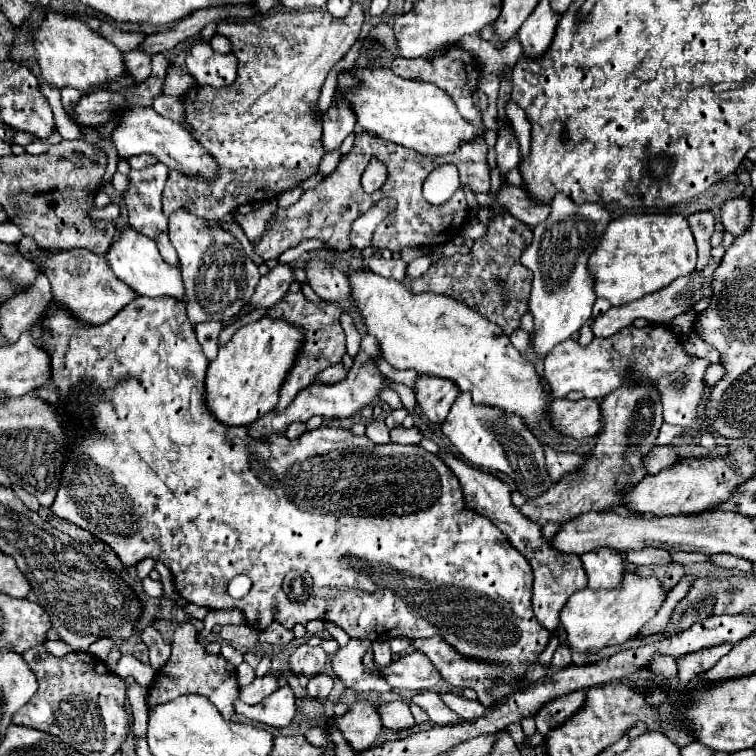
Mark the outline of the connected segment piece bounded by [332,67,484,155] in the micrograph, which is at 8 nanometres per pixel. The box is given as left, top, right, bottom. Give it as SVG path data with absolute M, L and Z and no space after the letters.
M384 67L352 69L350 75L358 81L358 85L346 89L344 93L338 93L340 87L336 87L332 103L344 99L352 107L358 125L372 135L400 143L422 155L448 155L484 133L484 127L474 127L466 121L458 113L454 101L432 83L414 83L410 79L396 77Z

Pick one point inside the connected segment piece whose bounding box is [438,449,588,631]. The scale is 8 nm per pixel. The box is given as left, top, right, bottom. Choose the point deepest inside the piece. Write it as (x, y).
(557, 575)

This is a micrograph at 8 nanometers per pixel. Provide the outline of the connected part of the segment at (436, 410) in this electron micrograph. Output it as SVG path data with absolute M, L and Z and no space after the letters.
M418 375L414 381L416 403L432 423L442 423L446 419L452 401L458 397L458 393L460 391L456 383L452 383L450 379Z

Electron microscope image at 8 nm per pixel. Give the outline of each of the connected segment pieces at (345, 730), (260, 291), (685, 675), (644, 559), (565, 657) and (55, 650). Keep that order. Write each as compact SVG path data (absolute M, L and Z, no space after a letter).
M358 701L348 709L348 713L332 717L332 725L340 729L344 739L348 739L348 743L352 743L356 751L372 747L374 739L382 731L382 721L376 711L376 705L368 701Z
M276 265L268 271L268 275L264 275L252 295L252 299L248 301L248 305L244 305L244 309L268 309L274 303L278 303L284 293L288 291L290 283L294 281L292 269L288 265Z
M722 643L722 645L716 645L716 647L710 647L710 649L704 649L704 651L696 651L696 653L688 653L684 657L678 659L678 689L684 689L688 687L688 683L708 671L712 665L716 665L724 655L728 655L728 651L732 649L732 645L728 643Z
M644 549L644 551L628 551L626 559L634 565L668 565L672 557L664 549Z
M558 647L558 651L554 653L554 659L552 659L552 665L554 665L554 667L566 667L566 665L572 665L572 653L570 653L570 649Z
M44 641L44 647L46 647L46 651L50 653L50 655L54 655L54 657L64 657L66 653L70 653L72 649L64 643L64 641Z

